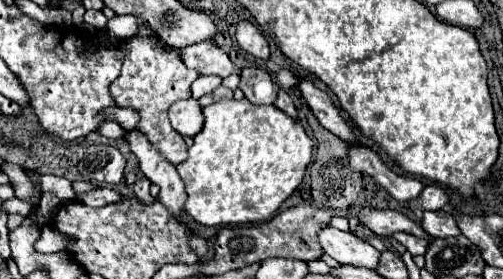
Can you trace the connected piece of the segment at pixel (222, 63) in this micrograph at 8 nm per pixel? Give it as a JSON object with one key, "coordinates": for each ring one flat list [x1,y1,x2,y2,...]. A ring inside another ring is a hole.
{"coordinates":[[214,41,196,43,196,45,190,45,190,47,178,49,178,51,180,51,186,67,196,69,200,75,218,75,218,77,224,79,230,73,234,73,232,61]]}

